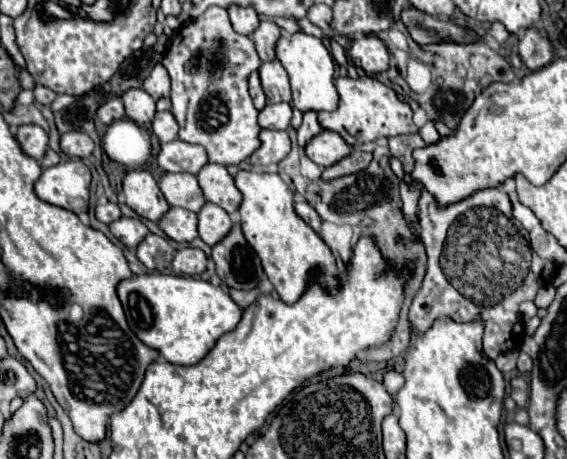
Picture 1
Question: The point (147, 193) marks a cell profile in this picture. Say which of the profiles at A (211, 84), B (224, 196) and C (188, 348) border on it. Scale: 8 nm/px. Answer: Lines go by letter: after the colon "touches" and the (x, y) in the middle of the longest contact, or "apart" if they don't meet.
A: apart
B: apart
C: apart

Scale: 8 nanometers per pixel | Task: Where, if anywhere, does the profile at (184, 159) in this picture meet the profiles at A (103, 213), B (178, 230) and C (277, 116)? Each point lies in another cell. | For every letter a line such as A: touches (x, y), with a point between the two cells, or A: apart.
A: apart
B: apart
C: apart

